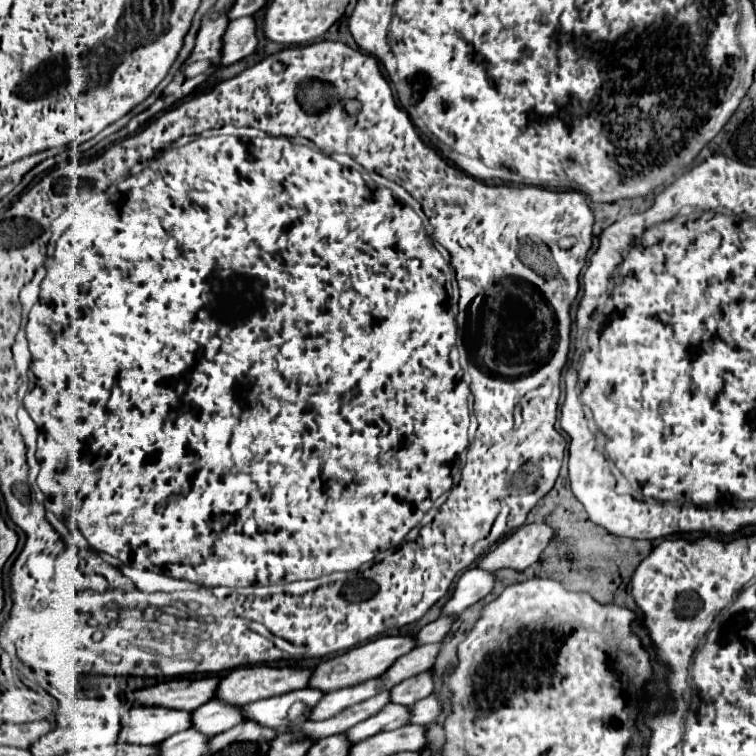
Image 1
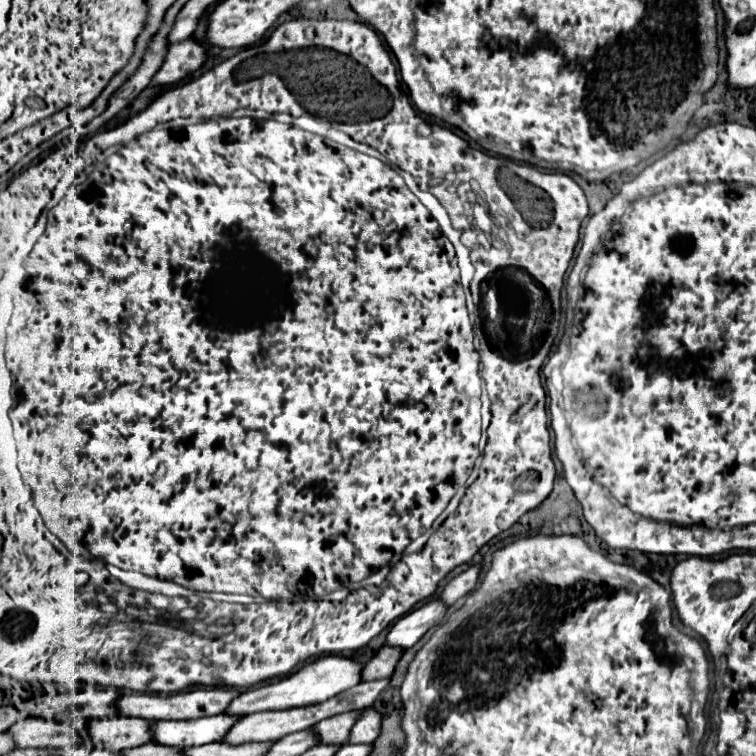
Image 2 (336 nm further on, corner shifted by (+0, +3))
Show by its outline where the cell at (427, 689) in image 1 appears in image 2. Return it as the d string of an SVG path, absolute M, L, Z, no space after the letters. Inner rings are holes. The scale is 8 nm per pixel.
M343 712L341 716L333 716L329 720L321 720L315 730L321 738L321 744L345 744L349 740L349 732L351 726L355 724L355 720L359 718L361 712Z

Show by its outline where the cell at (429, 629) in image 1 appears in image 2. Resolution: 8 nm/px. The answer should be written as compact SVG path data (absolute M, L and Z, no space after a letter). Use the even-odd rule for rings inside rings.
M383 646L361 670L361 682L369 682L369 680L383 680L389 678L393 674L393 668L397 664L397 660L401 658L403 650L401 648L391 648L391 646Z

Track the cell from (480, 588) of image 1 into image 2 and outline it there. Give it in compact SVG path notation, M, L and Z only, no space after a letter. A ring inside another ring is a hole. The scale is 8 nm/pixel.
M433 600L409 612L391 626L391 630L385 636L385 646L397 646L403 650L415 646L431 626L441 622L447 610L449 608L445 608L439 600Z

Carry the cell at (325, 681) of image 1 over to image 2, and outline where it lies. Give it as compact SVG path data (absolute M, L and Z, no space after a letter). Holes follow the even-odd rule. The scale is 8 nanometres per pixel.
M323 656L317 658L315 662L305 664L303 668L299 668L297 672L281 678L279 682L273 684L265 684L261 688L255 690L247 690L241 696L237 696L235 700L231 700L231 704L227 706L225 714L229 716L247 716L253 712L265 712L265 710L287 710L287 708L297 708L297 706L311 706L311 704L319 704L325 702L349 688L353 688L355 684L361 682L361 664L353 662L349 658L343 656Z

